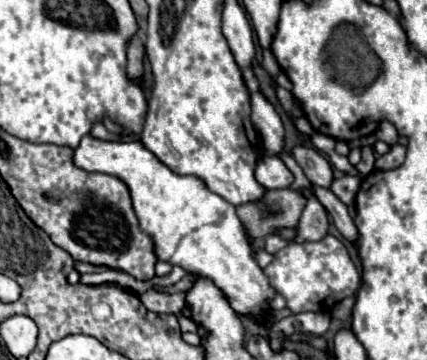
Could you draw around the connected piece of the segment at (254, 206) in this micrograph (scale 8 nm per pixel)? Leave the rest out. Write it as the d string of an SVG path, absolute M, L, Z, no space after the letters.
M292 189L266 191L262 199L238 205L236 211L246 229L246 237L250 239L250 247L254 251L264 249L264 239L268 235L274 235L280 229L294 229L304 205L306 199Z

